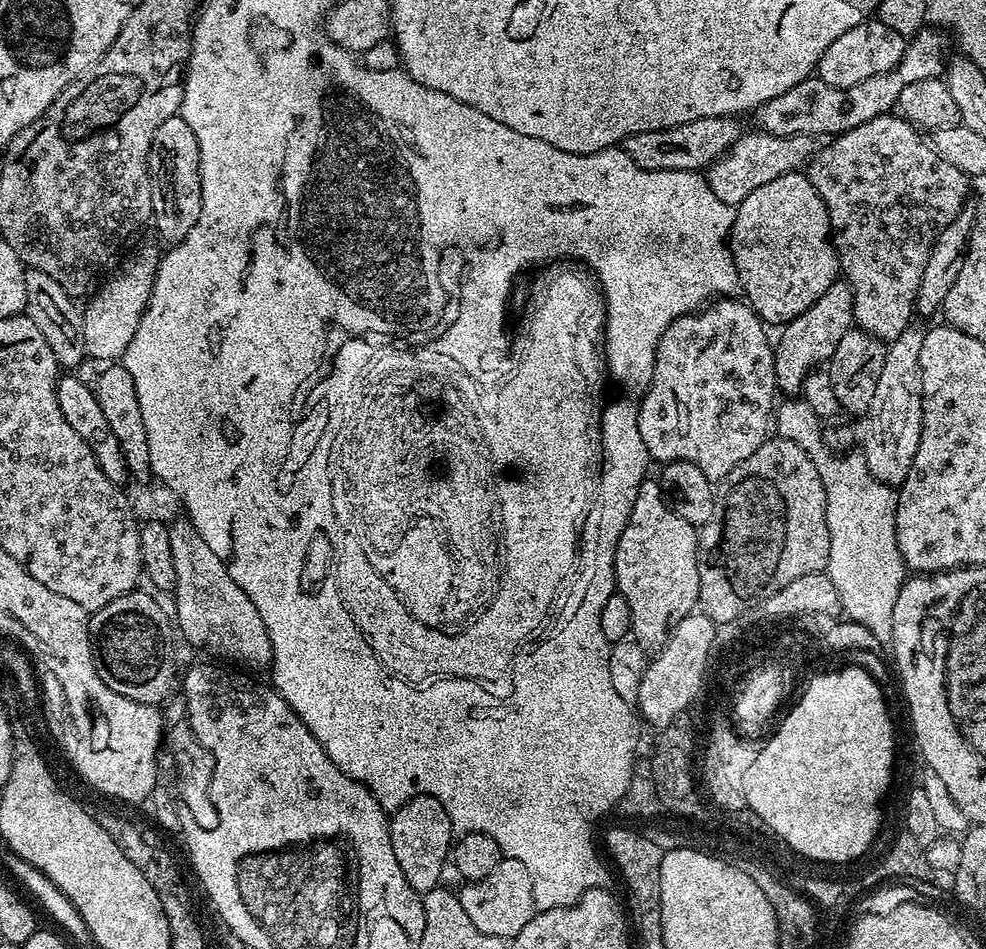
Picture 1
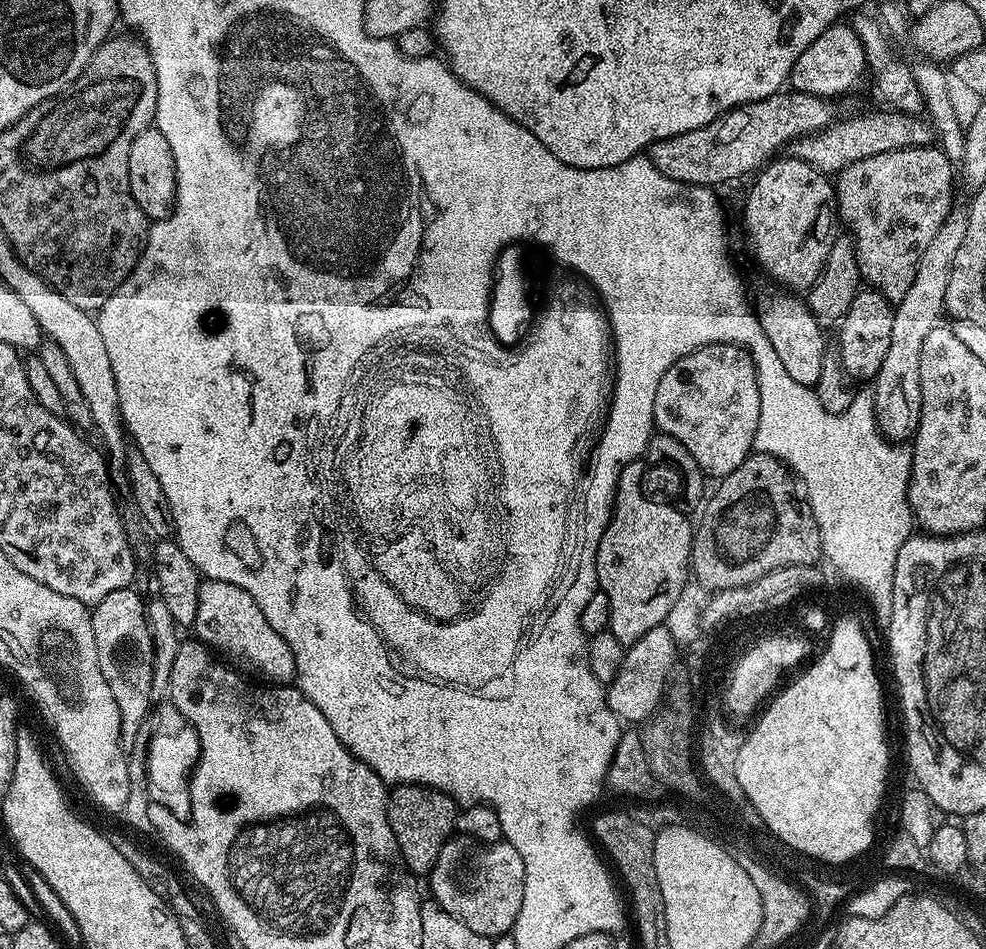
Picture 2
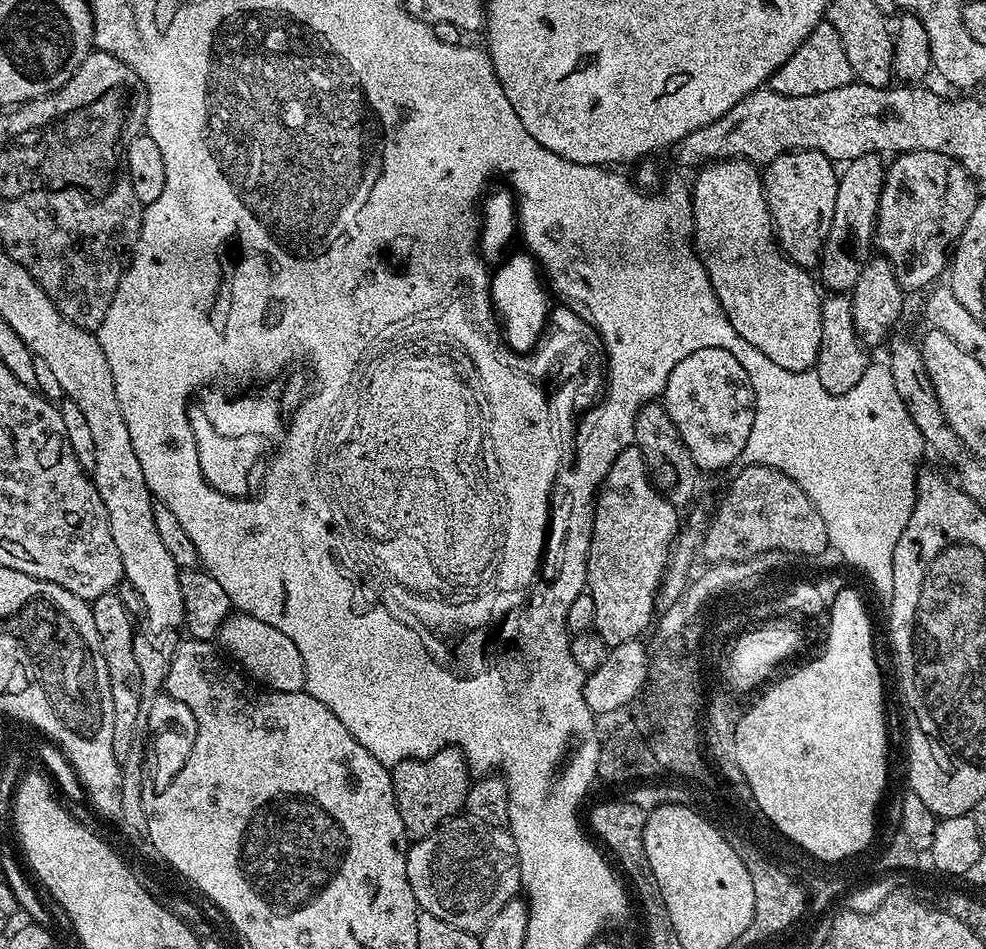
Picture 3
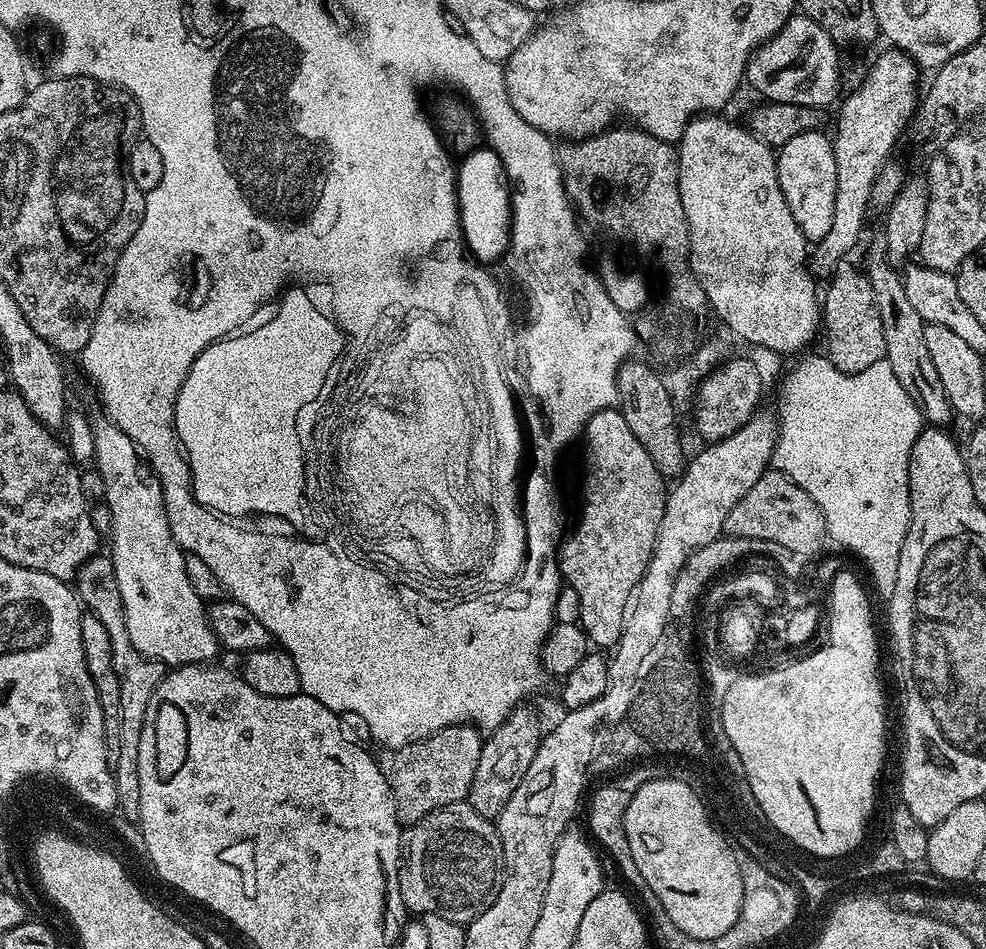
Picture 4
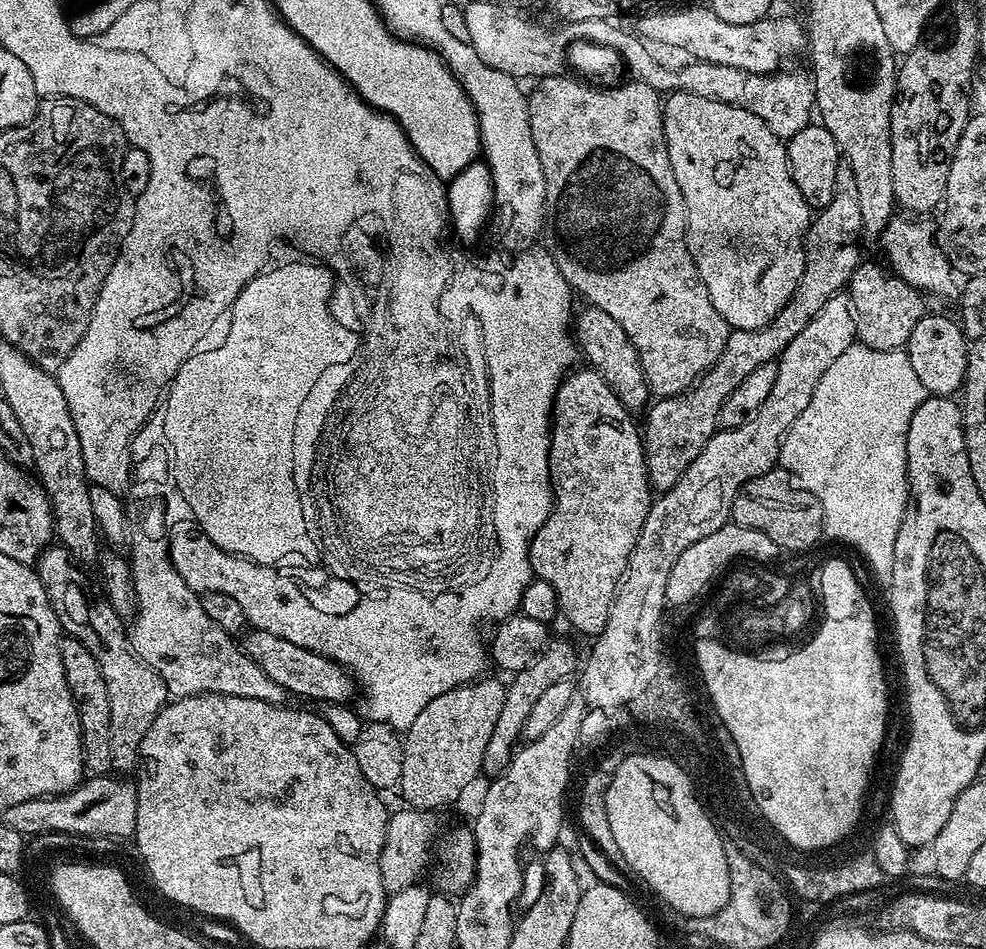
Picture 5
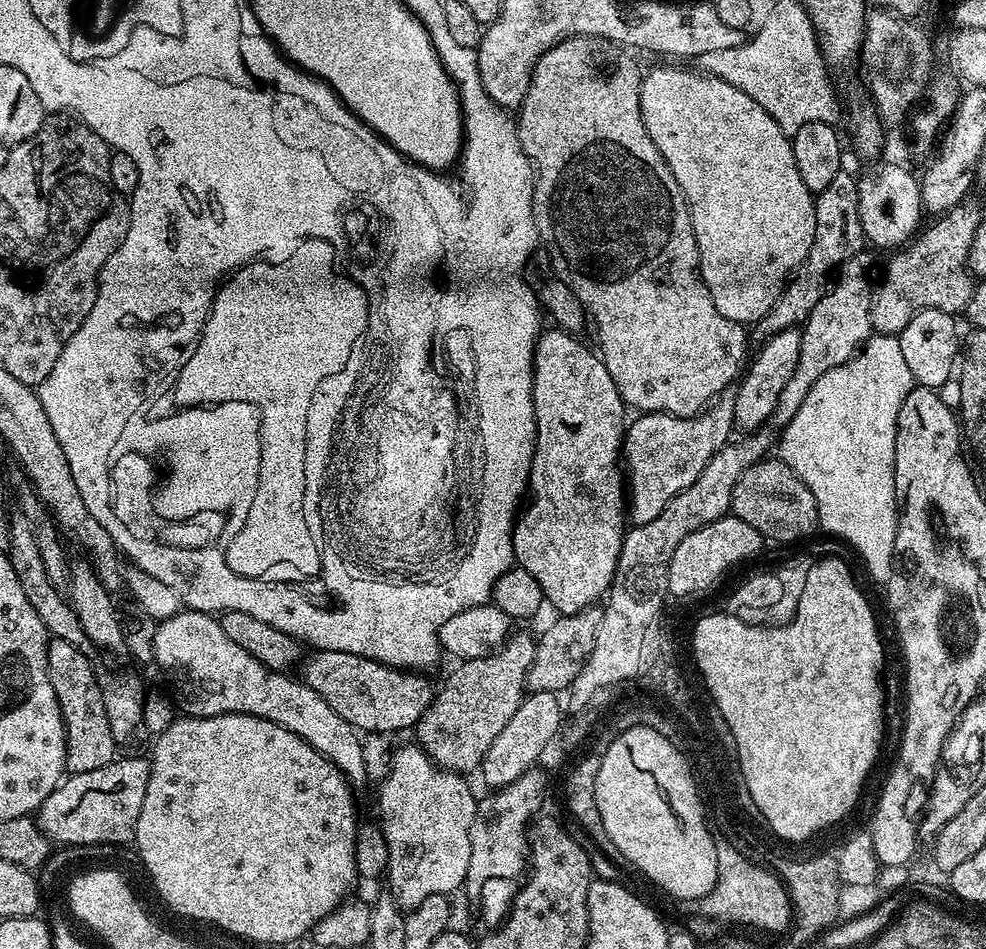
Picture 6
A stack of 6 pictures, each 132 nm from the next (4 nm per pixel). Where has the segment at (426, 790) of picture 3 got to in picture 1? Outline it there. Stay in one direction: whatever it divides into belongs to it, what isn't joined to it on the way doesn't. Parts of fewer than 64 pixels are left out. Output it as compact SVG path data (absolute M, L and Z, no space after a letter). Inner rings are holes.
M415 796L391 813L388 829L394 858L398 858L402 874L406 874L406 882L410 882L414 891L421 894L437 888L441 883L444 864L446 868L449 863L450 845L454 840L452 823L448 821L442 802L433 796Z

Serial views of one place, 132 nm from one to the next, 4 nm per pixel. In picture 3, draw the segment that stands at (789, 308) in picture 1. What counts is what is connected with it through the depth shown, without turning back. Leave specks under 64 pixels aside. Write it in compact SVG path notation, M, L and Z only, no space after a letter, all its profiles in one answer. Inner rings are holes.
M787 152L774 158L762 172L764 196L768 200L768 209L772 215L772 227L776 230L776 238L781 252L805 270L812 270L819 265L824 240L830 232L834 219L835 198L838 196L838 172L832 168L833 161L820 152Z

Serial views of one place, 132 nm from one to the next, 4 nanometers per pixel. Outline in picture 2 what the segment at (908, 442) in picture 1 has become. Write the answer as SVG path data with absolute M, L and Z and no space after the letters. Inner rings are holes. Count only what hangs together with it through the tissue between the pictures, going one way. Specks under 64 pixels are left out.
M960 206L953 207L949 212L948 217L942 222L942 226L938 226L938 234L934 234L934 238L930 238L930 246L926 246L926 250L922 254L922 258L916 267L914 274L914 282L910 282L910 290L906 290L906 298L895 301L894 304L894 326L890 330L890 347L886 350L886 358L882 361L882 366L878 370L878 374L874 378L874 385L871 389L872 401L876 407L876 424L880 428L880 433L892 442L908 442L915 437L916 428L920 425L920 403L922 402L922 390L920 389L920 367L922 366L922 342L926 342L926 337L929 336L930 330L934 330L941 323L940 315L945 315L946 309L944 303L946 302L946 286L950 286L950 270L954 262L954 254L958 254L958 246L962 246L962 238L966 238L966 226L968 225L968 213Z

